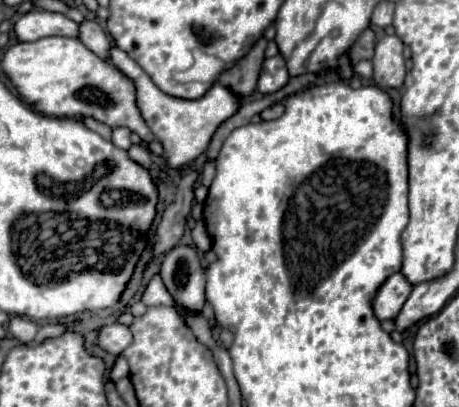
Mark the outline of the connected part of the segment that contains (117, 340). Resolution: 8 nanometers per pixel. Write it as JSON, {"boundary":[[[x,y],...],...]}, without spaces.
{"boundary":[[[111,324],[101,328],[99,332],[99,346],[111,354],[121,354],[129,344],[131,344],[133,336],[129,326],[123,324]]]}

